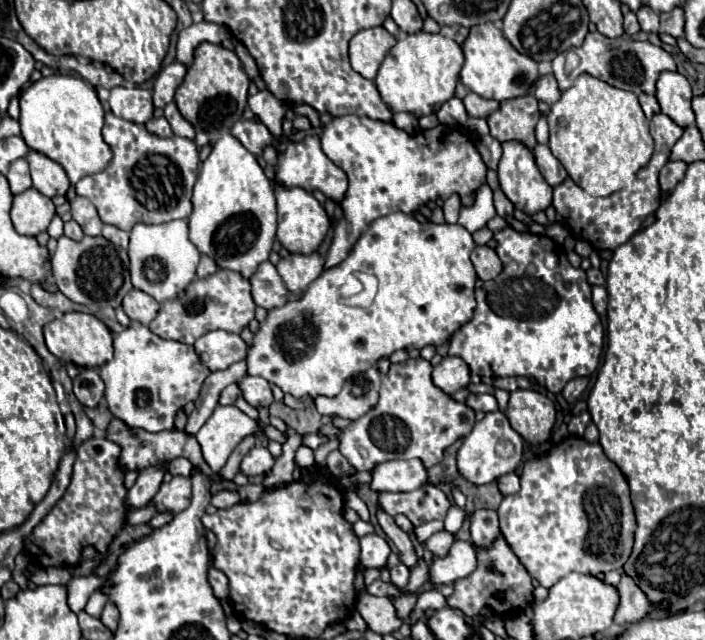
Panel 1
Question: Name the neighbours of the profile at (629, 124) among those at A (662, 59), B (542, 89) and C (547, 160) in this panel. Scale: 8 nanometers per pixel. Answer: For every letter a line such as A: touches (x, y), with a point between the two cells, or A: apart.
A: touches (603, 81)
B: touches (558, 99)
C: touches (558, 159)

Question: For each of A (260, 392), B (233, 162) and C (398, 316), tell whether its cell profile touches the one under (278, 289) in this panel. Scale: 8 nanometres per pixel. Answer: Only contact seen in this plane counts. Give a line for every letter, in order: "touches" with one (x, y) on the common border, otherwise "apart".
A: apart
B: touches (256, 268)
C: touches (281, 306)

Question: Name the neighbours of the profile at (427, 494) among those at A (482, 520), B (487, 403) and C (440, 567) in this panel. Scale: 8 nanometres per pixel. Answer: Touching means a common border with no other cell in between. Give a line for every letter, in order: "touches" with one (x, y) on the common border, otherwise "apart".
A: apart
B: apart
C: apart

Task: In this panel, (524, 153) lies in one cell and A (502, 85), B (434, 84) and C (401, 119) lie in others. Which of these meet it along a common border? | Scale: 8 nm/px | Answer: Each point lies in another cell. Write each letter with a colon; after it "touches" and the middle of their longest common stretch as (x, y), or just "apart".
A: apart
B: apart
C: apart

